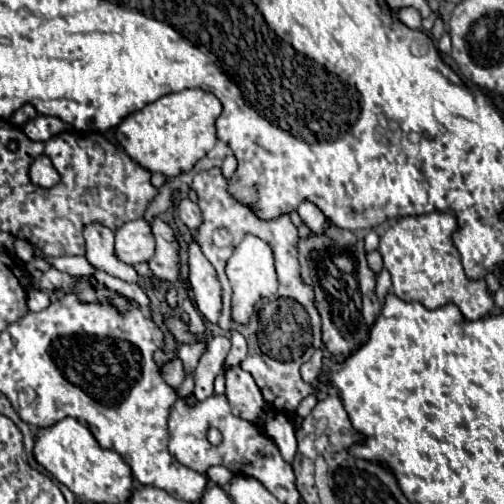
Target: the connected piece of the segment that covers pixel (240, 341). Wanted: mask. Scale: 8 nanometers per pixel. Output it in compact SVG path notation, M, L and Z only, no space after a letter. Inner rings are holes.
M233 331L231 333L231 343L233 343L233 347L231 347L231 351L229 351L227 359L225 359L225 367L239 365L247 355L247 343L245 343L245 337L241 333Z

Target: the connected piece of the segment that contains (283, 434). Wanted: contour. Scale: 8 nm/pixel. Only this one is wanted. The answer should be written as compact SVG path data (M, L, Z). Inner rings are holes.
M271 411L265 421L265 431L267 431L267 437L273 439L275 445L279 447L283 459L291 463L297 453L297 441L295 441L295 429L291 423L291 417Z

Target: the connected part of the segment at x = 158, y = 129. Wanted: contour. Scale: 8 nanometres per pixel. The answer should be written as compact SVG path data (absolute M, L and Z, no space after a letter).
M185 89L179 93L169 93L143 109L129 113L115 129L115 139L143 169L163 173L165 177L175 177L191 171L193 165L215 145L215 119L219 113L221 103L215 95L201 89Z

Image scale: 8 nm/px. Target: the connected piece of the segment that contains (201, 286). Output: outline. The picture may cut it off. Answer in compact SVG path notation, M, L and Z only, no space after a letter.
M189 243L189 281L197 309L205 319L217 323L217 317L221 315L221 285L213 265L205 259L197 243Z

